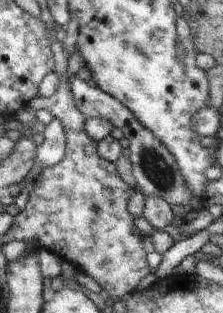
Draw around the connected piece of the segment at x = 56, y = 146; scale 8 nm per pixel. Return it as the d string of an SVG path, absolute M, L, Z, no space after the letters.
M52 117L44 129L44 142L37 147L36 161L42 163L43 168L53 166L63 160L67 139L61 121Z

